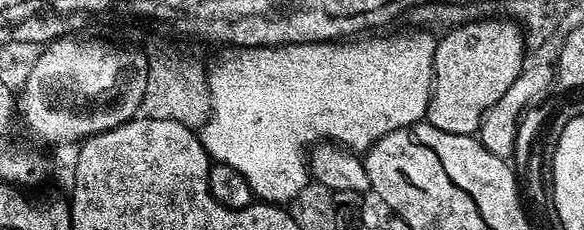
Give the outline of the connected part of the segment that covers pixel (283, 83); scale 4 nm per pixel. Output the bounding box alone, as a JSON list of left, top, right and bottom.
[199,32,438,204]

